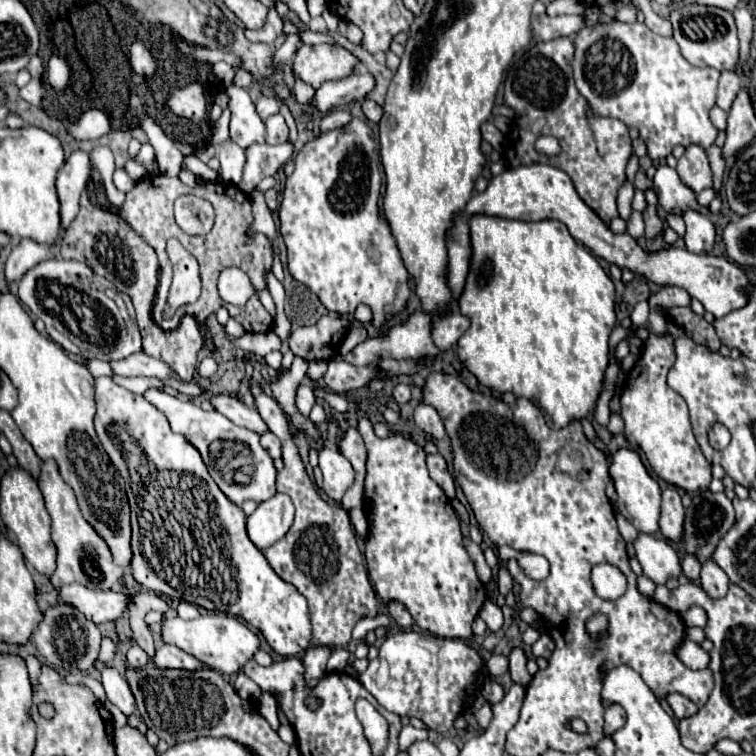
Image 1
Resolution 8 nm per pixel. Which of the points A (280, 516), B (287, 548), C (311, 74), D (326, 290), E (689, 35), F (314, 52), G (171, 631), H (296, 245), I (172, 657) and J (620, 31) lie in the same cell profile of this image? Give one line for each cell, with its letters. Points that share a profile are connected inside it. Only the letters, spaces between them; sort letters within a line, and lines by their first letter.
A
B
C F
D H
E
G
I
J

